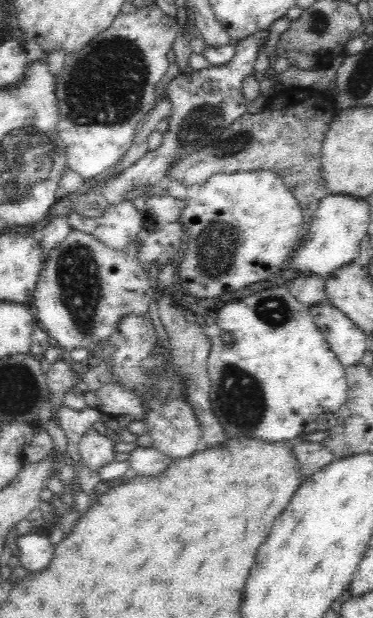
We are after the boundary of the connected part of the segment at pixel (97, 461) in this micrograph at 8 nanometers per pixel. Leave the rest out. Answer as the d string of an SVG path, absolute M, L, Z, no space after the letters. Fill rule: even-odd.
M91 427L78 443L81 460L91 468L91 471L97 472L103 464L114 460L113 445L111 439L101 434L95 427Z

